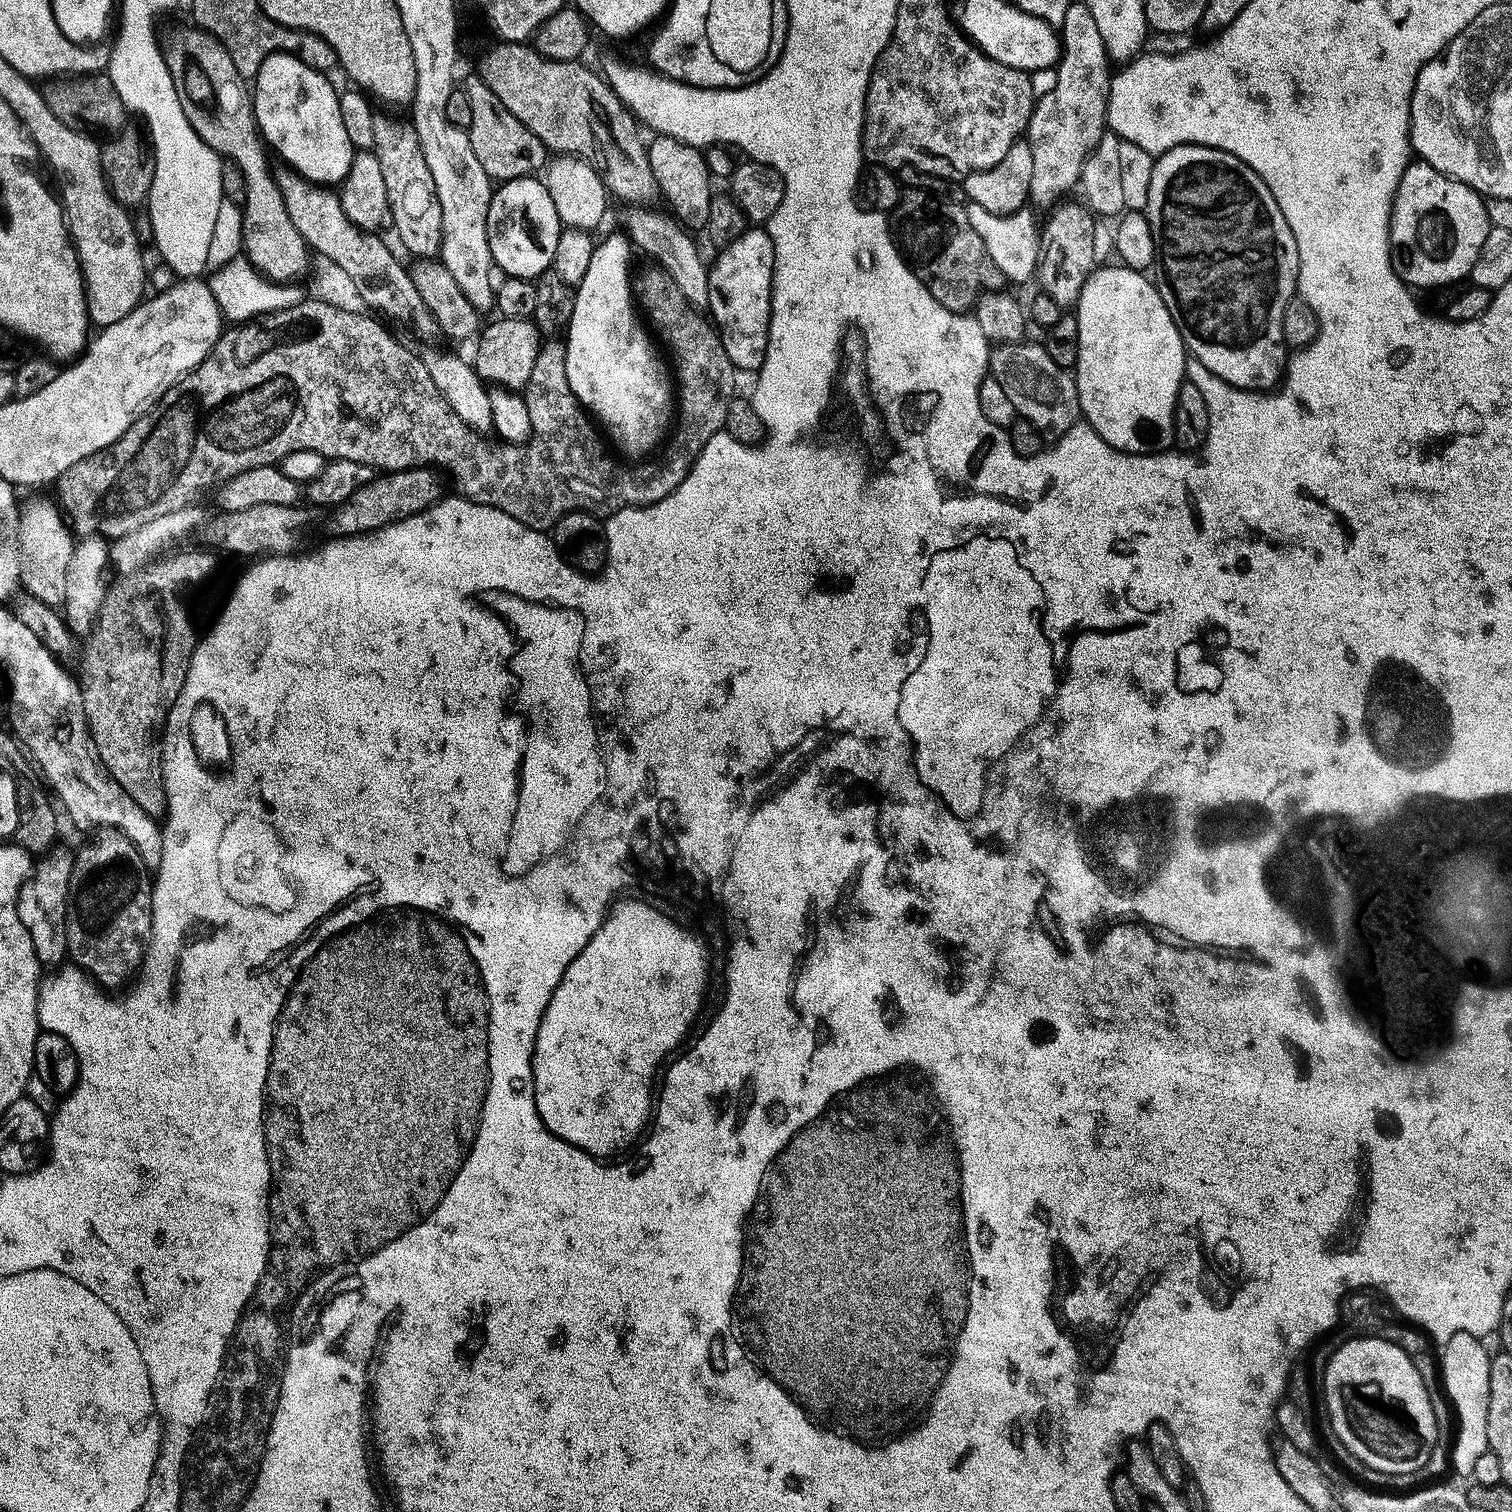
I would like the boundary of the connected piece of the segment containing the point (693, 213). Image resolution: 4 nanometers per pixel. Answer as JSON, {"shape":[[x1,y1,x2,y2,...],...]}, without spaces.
{"shape":[[656,136,653,141,648,144,648,157,650,158,650,170,654,170,654,178,658,178,661,197,665,201,668,199,675,219,685,229,707,229,710,206,714,199,714,191,712,192,714,177,708,168,705,153,701,149,669,136]]}

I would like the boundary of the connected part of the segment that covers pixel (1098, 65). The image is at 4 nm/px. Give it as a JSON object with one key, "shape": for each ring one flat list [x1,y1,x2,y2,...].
{"shape":[[1074,2,1060,25,1063,55,1057,67,1054,88,1037,101,1026,133,1034,157,1031,203,1050,205,1054,197,1081,181,1082,170,1107,131,1108,100,1112,69,1098,22,1082,2]]}

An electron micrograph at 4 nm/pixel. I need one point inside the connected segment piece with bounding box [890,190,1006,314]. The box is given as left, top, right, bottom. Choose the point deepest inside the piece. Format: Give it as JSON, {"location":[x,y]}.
{"location":[934,236]}

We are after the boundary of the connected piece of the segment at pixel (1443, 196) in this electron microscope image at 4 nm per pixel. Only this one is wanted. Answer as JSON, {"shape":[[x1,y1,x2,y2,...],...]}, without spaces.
{"shape":[[1423,162,1408,165,1392,203,1392,263,1413,290,1467,281,1492,229,1485,197]]}

